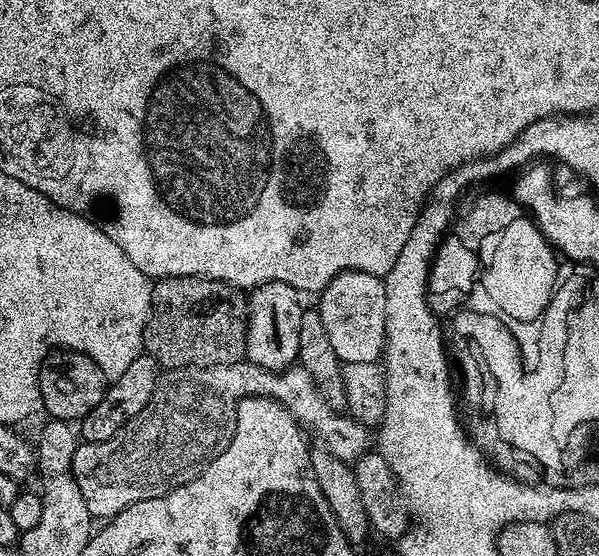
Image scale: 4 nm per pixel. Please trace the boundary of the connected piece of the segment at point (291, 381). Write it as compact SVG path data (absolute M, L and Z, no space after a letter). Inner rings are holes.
M243 360L219 366L193 366L183 370L166 370L159 377L154 395L148 400L148 404L127 426L120 428L120 432L116 432L112 440L83 441L76 448L72 467L74 479L88 504L91 519L115 518L124 508L140 500L152 500L156 496L164 496L200 476L200 472L204 472L204 468L212 464L212 460L216 460L216 456L224 452L224 448L228 448L234 435L234 411L238 409L238 401L242 398L276 400L290 411L290 415L298 421L303 431L321 449L345 462L353 464L371 449L371 431L350 417L349 413L339 409L335 403L326 399L315 384L314 378L308 376L308 372L304 372L304 368L297 364L288 367L287 370L277 371L265 370L249 360Z

